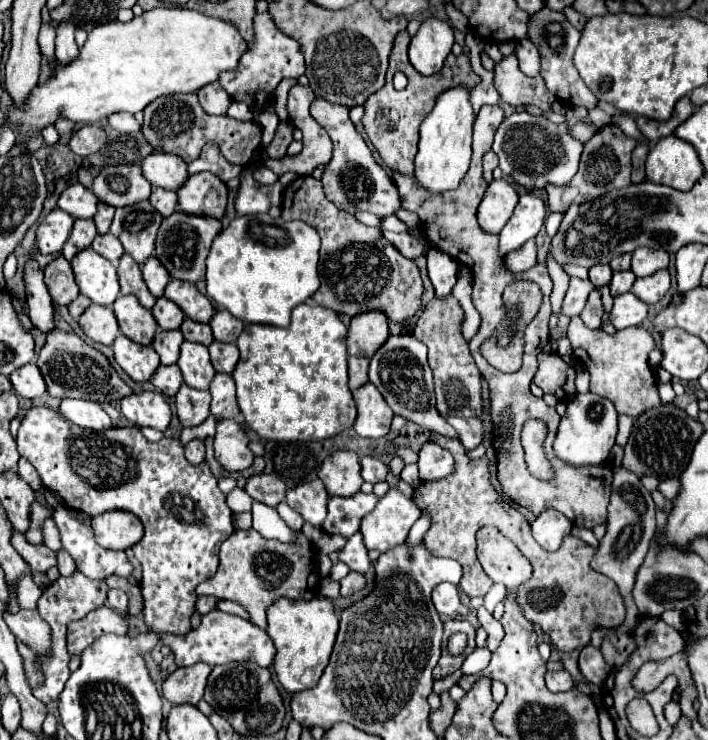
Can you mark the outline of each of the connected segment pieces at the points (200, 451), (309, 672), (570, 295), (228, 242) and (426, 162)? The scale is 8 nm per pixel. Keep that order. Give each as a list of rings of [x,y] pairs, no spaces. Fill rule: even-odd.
[[[191,440],[185,444],[185,458],[191,462],[191,464],[201,464],[203,458],[205,458],[205,446],[203,446],[203,440]]]
[[[279,598],[267,610],[267,634],[273,640],[277,654],[273,660],[275,674],[289,694],[313,688],[323,674],[333,650],[339,618],[327,598],[313,598],[309,602]]]
[[[571,278],[571,284],[569,284],[569,290],[567,290],[567,294],[565,294],[561,312],[563,312],[565,316],[577,316],[577,314],[581,314],[581,310],[585,308],[587,296],[589,296],[589,292],[591,292],[593,288],[595,288],[595,286],[593,286],[589,280]]]
[[[269,214],[237,216],[231,220],[229,228],[213,240],[211,252],[207,256],[207,296],[219,306],[227,308],[235,318],[253,324],[273,324],[289,326],[291,310],[303,304],[309,296],[317,292],[319,286],[319,234],[305,222],[285,222],[283,218],[271,218]]]
[[[451,88],[437,96],[437,106],[421,124],[419,152],[415,156],[415,178],[429,190],[429,194],[443,194],[459,186],[461,178],[469,170],[471,160],[471,128],[473,110],[469,104],[467,88]]]

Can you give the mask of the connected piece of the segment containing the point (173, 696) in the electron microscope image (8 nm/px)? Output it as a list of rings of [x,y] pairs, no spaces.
[[[197,664],[189,668],[177,668],[163,682],[163,696],[171,704],[197,704],[203,698],[207,676],[211,666]]]

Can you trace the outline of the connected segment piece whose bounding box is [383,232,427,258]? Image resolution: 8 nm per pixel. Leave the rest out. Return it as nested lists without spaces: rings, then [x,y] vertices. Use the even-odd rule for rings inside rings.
[[[383,232],[383,236],[403,254],[403,256],[407,256],[407,258],[417,258],[417,256],[421,256],[421,254],[425,254],[427,252],[427,248],[421,244],[421,242],[417,242],[413,236],[409,236],[409,234],[395,234],[395,232]]]

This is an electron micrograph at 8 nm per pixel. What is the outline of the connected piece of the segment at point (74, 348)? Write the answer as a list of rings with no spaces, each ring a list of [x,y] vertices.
[[[53,330],[47,336],[47,344],[43,346],[37,366],[47,382],[47,392],[55,398],[83,398],[95,402],[119,402],[129,396],[133,390],[119,378],[113,370],[105,354],[95,350],[91,344],[81,340],[77,334],[69,334],[63,330]]]

